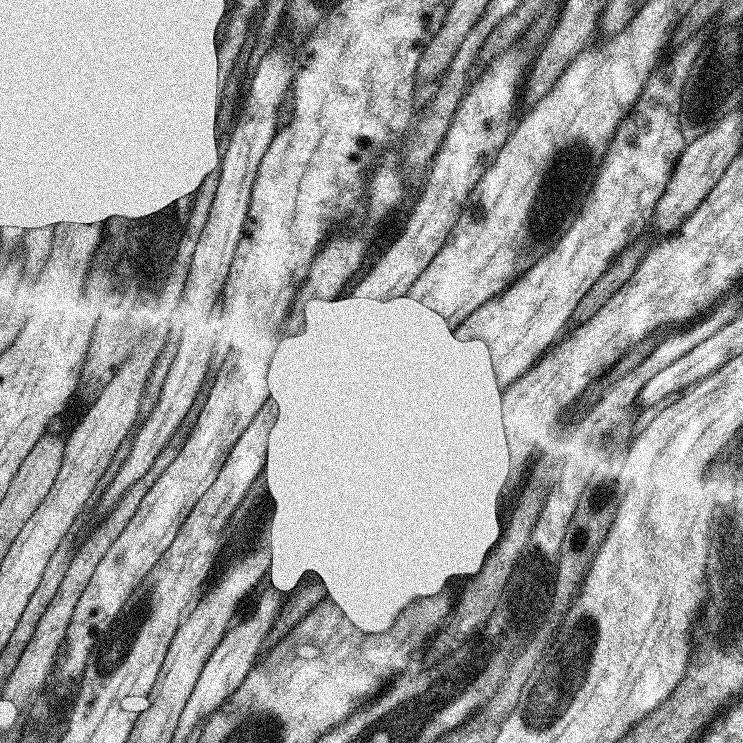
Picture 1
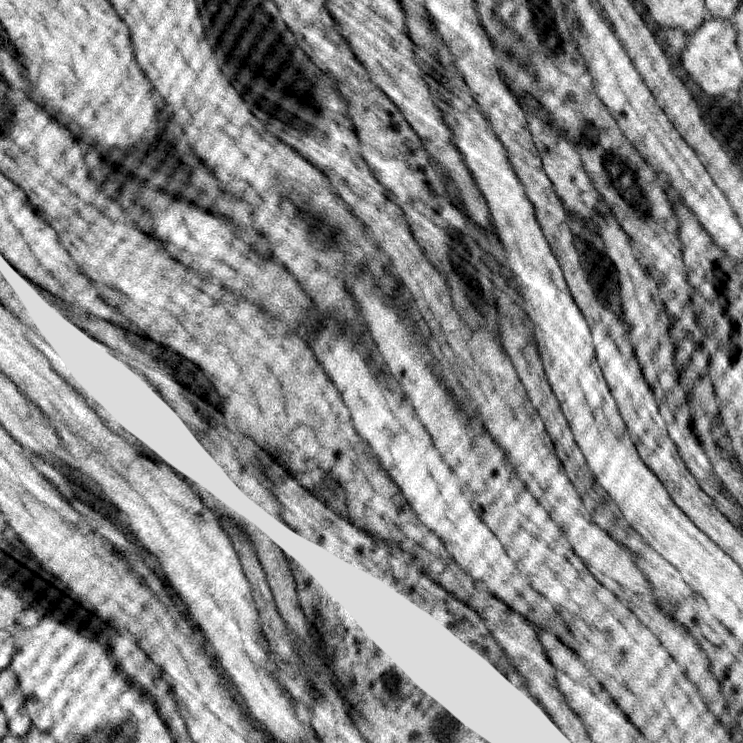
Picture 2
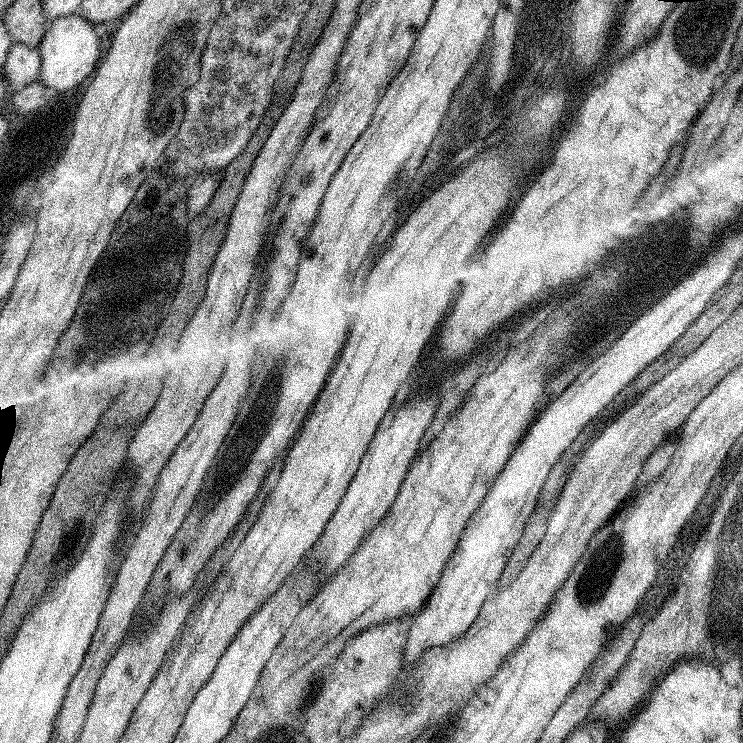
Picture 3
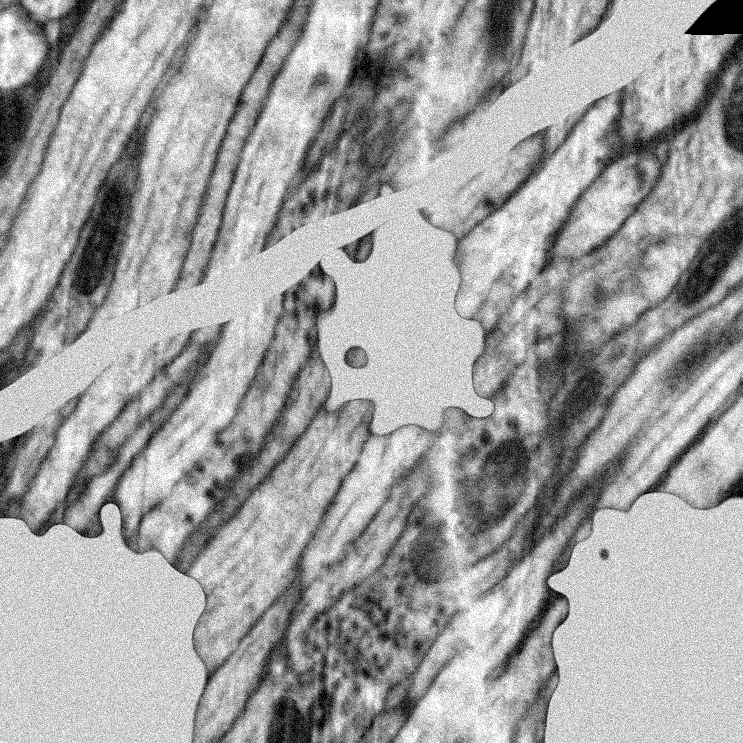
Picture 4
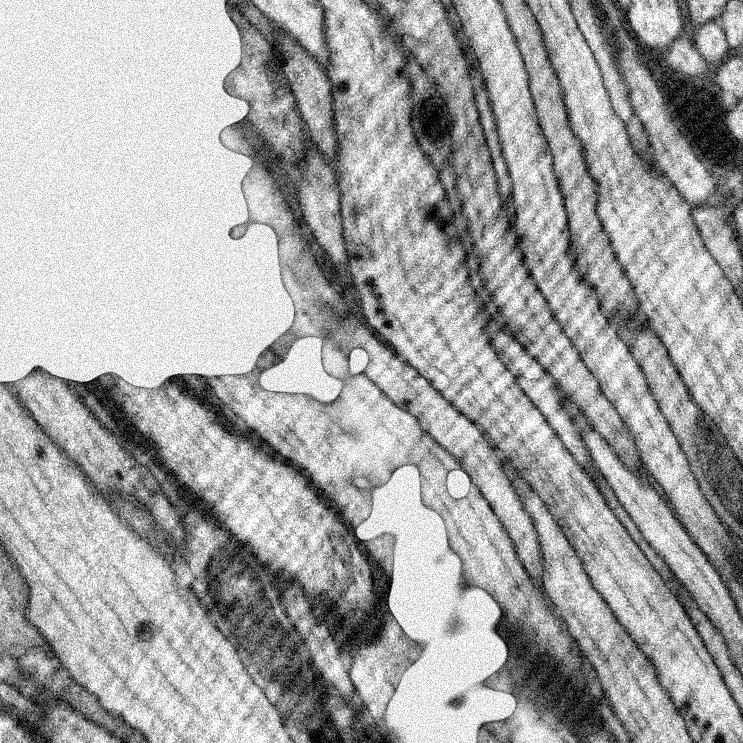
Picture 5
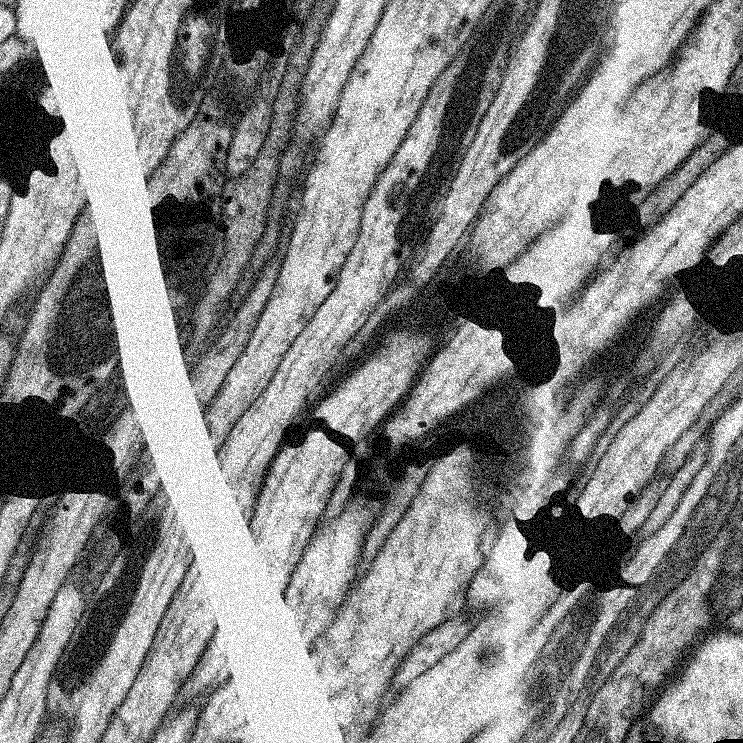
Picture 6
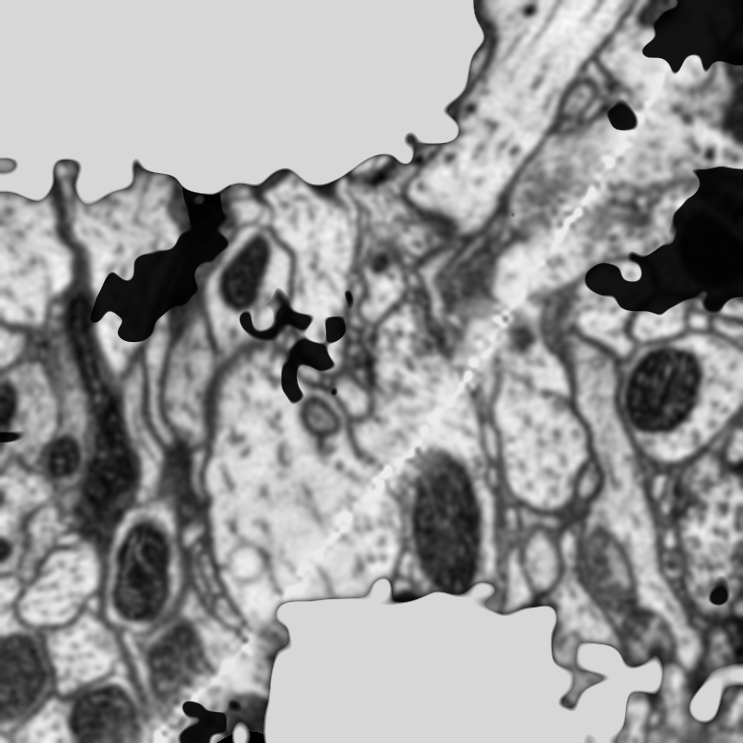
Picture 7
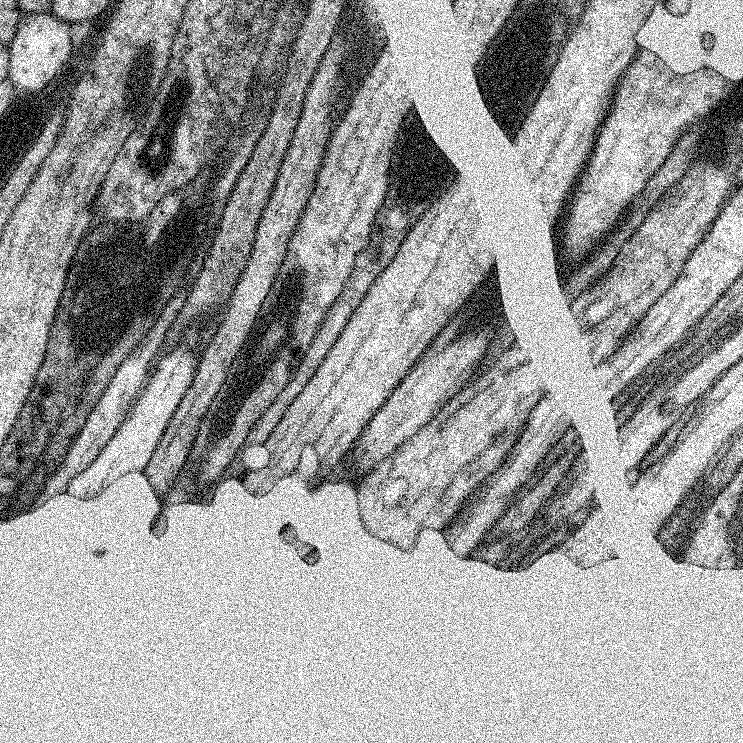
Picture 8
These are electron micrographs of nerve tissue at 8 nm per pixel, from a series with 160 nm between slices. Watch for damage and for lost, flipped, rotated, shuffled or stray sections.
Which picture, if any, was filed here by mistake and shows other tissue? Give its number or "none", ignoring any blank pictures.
7

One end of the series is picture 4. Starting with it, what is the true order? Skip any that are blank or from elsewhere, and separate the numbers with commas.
4, 2, 8, 3, 6, 1, 5

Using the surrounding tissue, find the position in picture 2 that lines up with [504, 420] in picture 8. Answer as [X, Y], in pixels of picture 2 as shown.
[242, 393]

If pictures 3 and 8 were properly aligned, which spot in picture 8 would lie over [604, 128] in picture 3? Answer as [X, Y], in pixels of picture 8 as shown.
[653, 93]

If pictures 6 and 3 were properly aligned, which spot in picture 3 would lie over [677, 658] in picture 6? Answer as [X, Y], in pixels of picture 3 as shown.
[664, 707]

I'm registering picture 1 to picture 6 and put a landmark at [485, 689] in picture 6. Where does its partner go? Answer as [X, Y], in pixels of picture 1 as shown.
[472, 687]

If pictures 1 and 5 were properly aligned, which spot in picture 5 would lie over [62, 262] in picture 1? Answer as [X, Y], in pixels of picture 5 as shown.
[676, 258]

